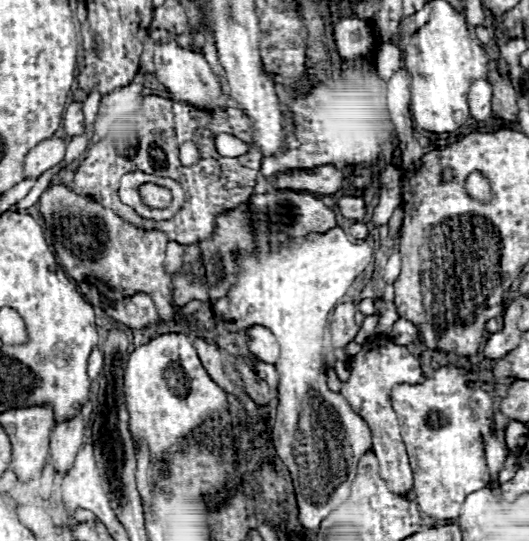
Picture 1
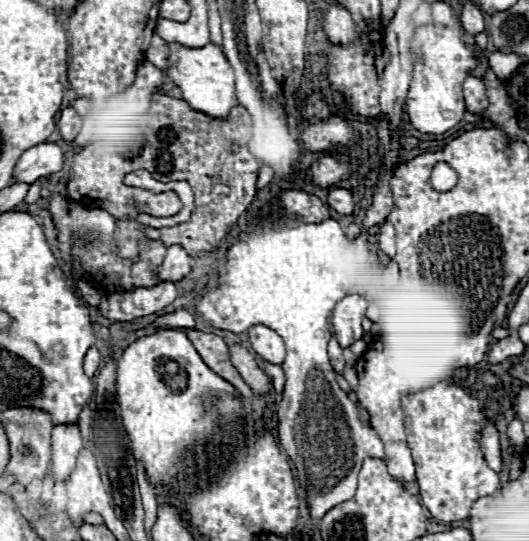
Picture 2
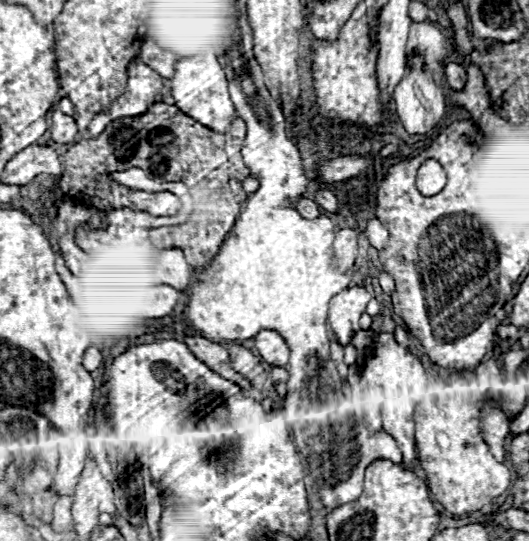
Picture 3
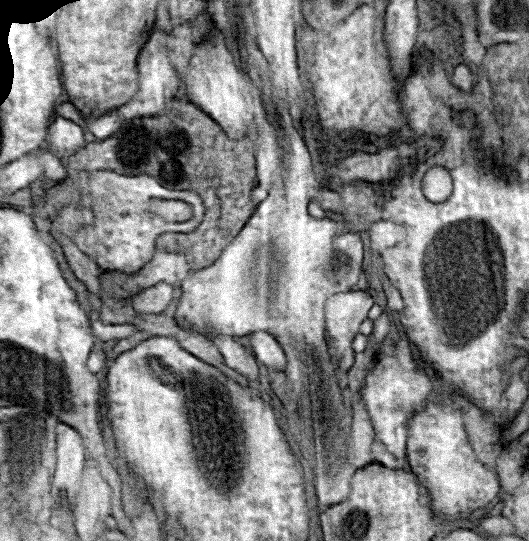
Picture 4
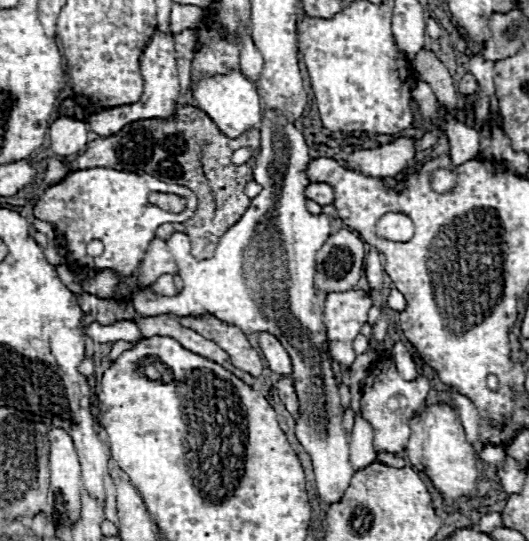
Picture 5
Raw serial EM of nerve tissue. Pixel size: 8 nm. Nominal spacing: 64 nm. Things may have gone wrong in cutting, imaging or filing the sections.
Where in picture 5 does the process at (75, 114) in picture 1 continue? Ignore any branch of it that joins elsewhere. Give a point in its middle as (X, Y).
(67, 135)

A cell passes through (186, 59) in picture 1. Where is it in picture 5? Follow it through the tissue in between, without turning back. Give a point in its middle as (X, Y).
(233, 103)

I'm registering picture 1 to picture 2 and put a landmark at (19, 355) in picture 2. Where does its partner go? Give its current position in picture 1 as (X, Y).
(24, 357)

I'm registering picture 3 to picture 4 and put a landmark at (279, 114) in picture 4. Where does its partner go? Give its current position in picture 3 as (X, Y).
(272, 116)

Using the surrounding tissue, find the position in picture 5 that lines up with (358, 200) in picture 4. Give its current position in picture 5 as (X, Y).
(358, 195)

